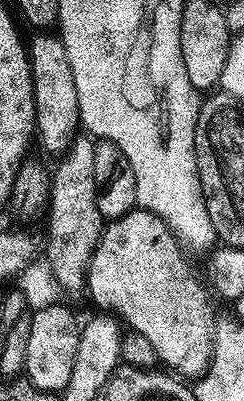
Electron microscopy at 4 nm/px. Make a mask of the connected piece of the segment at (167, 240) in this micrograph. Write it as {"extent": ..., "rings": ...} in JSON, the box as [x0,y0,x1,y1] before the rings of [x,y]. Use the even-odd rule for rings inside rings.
{"extent":[86,208,215,380],"rings":[[[136,208],[125,216],[106,223],[99,246],[91,258],[86,289],[91,290],[91,298],[99,305],[100,311],[118,316],[130,329],[149,340],[155,349],[156,359],[160,363],[163,361],[162,365],[168,371],[187,380],[198,380],[211,367],[211,357],[215,355],[215,331],[213,317],[211,318],[211,302],[207,299],[208,291],[205,286],[203,291],[202,284],[195,279],[186,256],[188,257],[181,249],[179,239],[157,215]]]}

